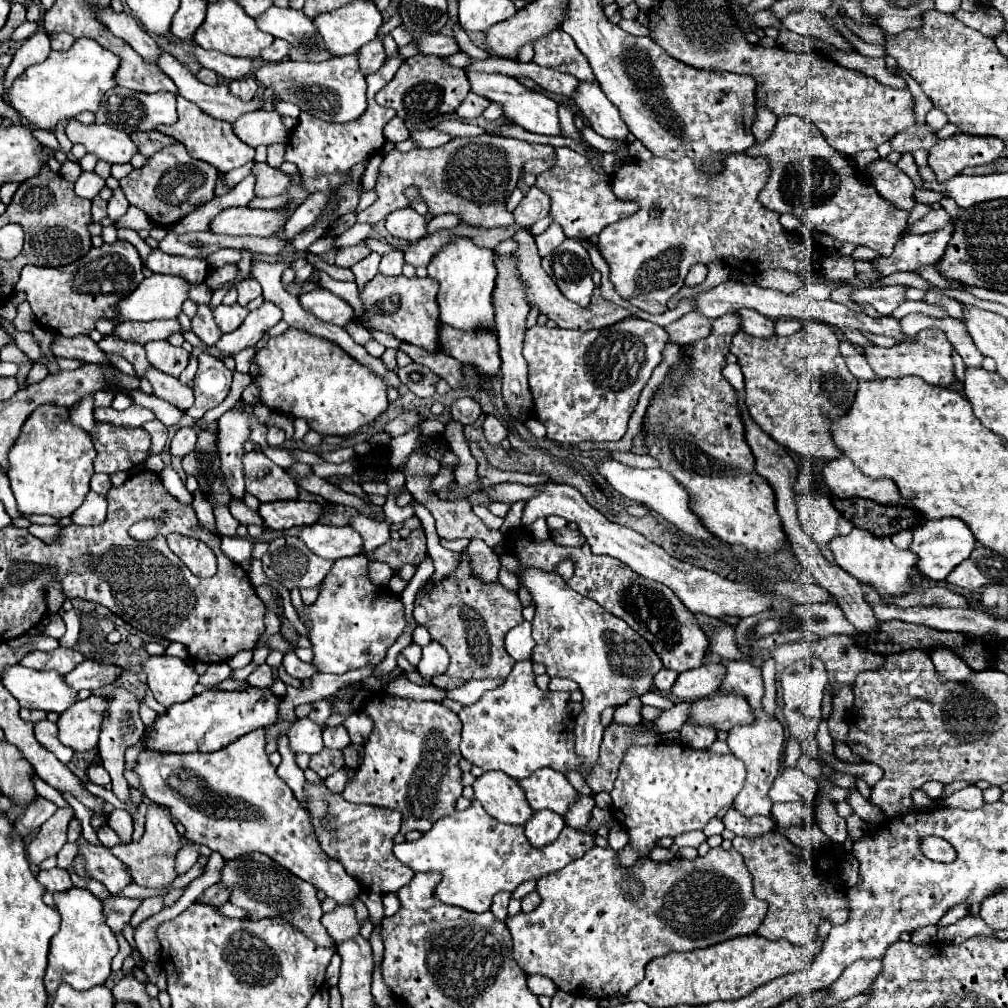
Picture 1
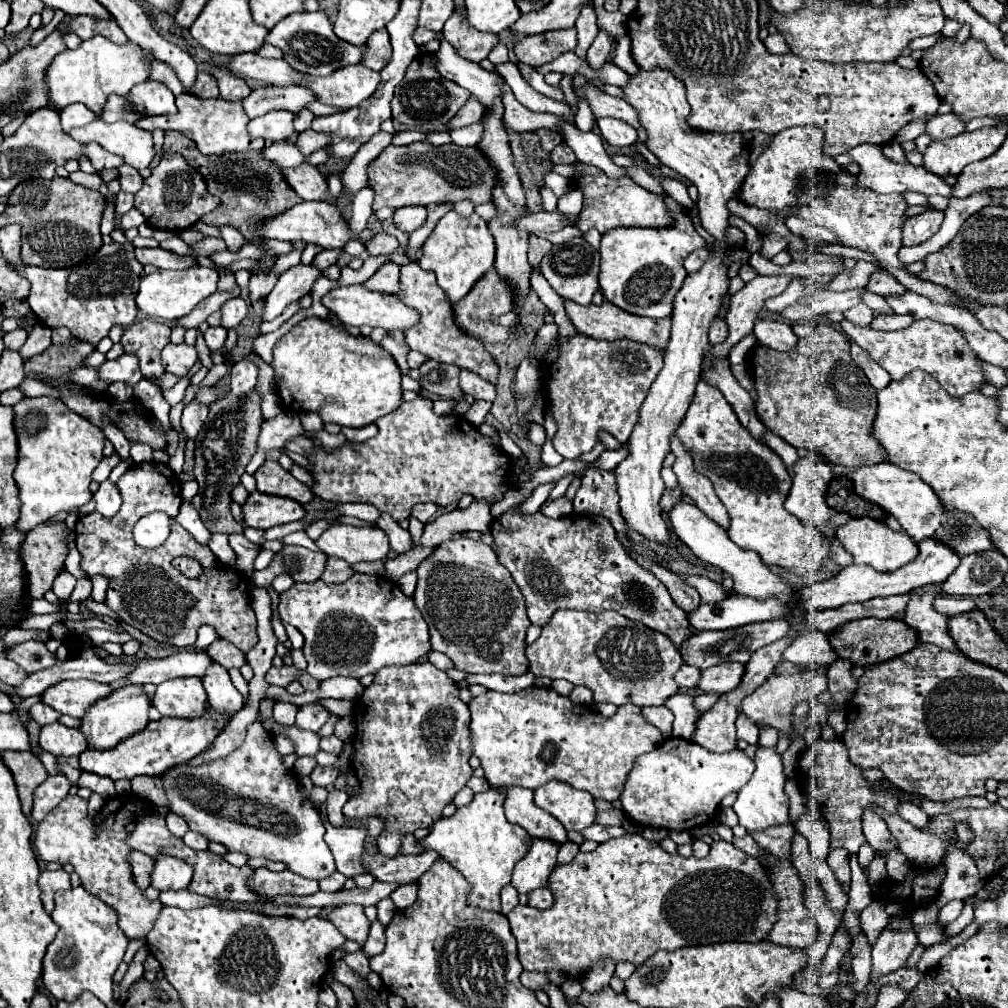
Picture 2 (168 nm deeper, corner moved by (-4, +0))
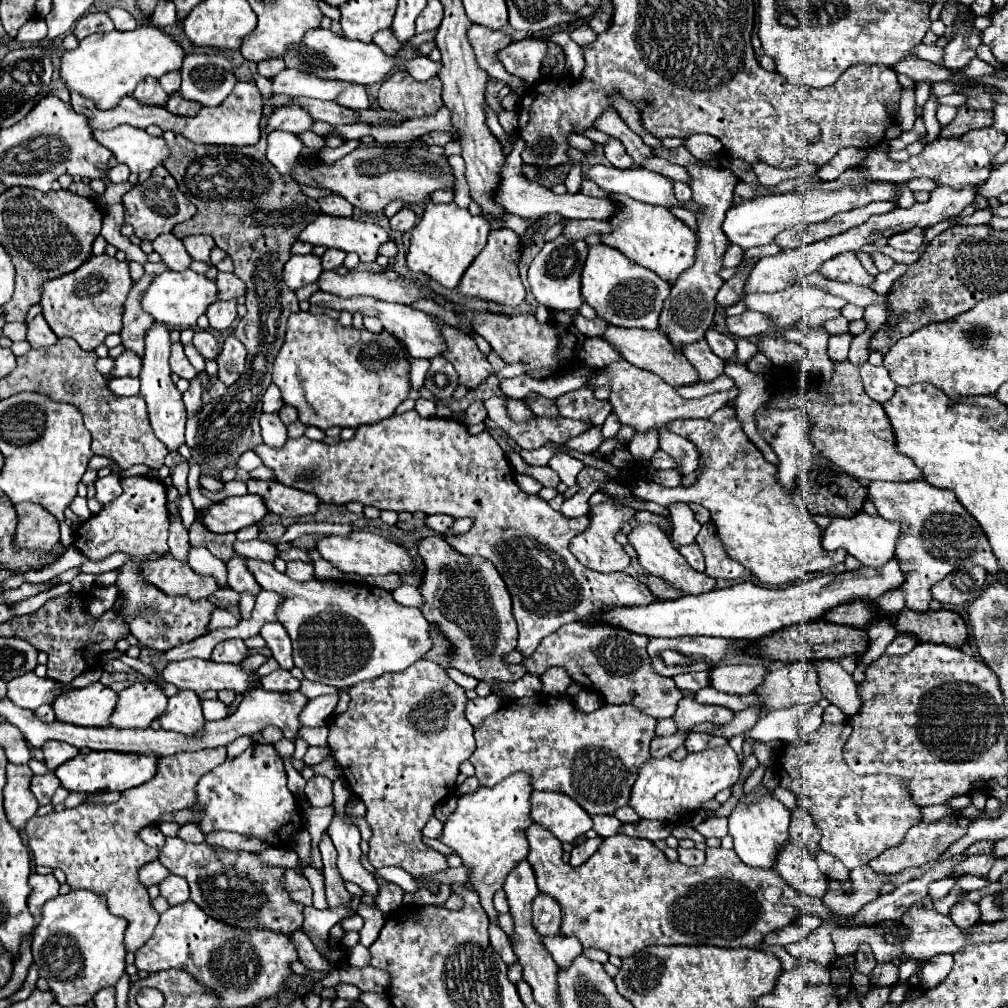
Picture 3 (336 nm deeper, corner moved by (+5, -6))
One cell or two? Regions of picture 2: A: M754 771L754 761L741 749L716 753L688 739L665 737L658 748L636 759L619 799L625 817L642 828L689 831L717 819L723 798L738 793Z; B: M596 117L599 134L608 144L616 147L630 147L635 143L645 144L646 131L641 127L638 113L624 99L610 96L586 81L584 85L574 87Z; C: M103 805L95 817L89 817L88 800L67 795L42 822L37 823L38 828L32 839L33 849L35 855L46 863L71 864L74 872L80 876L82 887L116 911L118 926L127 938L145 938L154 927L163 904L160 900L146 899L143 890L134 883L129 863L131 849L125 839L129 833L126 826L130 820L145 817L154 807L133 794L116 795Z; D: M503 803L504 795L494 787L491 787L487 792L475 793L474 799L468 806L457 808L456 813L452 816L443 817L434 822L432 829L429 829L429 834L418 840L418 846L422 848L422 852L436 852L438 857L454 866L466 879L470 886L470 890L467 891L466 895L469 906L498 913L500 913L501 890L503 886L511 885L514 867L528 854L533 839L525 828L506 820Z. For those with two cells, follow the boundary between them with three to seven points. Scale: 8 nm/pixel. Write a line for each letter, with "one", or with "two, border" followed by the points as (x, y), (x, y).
A: one
B: two, border (597, 119), (600, 116), (613, 116), (626, 121), (637, 132), (637, 142)
C: one
D: one

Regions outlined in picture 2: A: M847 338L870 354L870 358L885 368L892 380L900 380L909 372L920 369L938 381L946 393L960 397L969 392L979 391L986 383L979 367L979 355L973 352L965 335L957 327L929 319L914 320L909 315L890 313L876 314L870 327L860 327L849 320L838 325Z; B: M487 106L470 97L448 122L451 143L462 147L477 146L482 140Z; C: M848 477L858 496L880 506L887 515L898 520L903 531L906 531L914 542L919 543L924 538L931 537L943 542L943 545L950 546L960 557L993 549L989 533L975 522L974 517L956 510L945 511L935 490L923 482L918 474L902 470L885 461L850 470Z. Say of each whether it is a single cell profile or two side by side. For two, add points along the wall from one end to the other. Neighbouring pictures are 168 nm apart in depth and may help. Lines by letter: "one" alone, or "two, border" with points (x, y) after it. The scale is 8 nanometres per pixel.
A: two, border (914, 320), (904, 329), (884, 331), (870, 327)
B: two, border (483, 118), (465, 126), (449, 129)
C: one

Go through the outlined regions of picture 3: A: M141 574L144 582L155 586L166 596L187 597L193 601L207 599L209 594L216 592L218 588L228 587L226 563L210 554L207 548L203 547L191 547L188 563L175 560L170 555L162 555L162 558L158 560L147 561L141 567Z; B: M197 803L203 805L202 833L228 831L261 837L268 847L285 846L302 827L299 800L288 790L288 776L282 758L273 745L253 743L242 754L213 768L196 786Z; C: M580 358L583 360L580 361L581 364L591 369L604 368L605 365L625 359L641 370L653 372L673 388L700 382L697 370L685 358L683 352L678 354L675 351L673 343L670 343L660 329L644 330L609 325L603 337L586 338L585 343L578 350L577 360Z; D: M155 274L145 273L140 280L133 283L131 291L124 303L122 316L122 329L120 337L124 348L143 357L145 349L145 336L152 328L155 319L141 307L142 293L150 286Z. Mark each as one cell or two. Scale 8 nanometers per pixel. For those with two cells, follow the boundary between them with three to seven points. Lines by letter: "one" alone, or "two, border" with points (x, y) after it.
A: two, border (188, 563), (197, 573), (210, 576), (218, 587)
B: one
C: two, border (602, 338), (606, 339), (624, 358)
D: one

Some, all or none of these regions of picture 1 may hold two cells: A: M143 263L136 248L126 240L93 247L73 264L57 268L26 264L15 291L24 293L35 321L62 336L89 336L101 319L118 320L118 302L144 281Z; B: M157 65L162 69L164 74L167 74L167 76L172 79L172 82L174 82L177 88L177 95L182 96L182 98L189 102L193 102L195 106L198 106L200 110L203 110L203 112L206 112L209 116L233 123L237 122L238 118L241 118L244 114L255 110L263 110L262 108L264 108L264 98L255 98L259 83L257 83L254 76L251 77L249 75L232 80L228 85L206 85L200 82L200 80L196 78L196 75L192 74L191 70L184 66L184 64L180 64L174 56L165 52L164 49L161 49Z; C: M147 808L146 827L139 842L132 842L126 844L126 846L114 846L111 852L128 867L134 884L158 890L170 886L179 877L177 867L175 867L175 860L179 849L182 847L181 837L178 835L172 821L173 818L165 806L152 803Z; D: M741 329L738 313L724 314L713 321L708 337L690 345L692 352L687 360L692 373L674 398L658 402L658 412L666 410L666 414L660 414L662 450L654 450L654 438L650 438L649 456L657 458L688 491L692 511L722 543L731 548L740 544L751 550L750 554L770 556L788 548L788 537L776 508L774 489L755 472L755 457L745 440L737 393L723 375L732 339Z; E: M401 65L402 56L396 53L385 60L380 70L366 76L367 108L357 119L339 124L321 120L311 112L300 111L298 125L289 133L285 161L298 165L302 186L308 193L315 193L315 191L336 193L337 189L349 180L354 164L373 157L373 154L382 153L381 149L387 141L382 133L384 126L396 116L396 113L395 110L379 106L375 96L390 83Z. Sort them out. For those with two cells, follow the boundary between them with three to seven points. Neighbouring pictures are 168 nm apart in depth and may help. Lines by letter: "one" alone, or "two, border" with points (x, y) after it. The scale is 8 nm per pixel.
A: one
B: two, border (227, 85), (234, 95), (243, 100), (254, 98)
C: one
D: one
E: one

